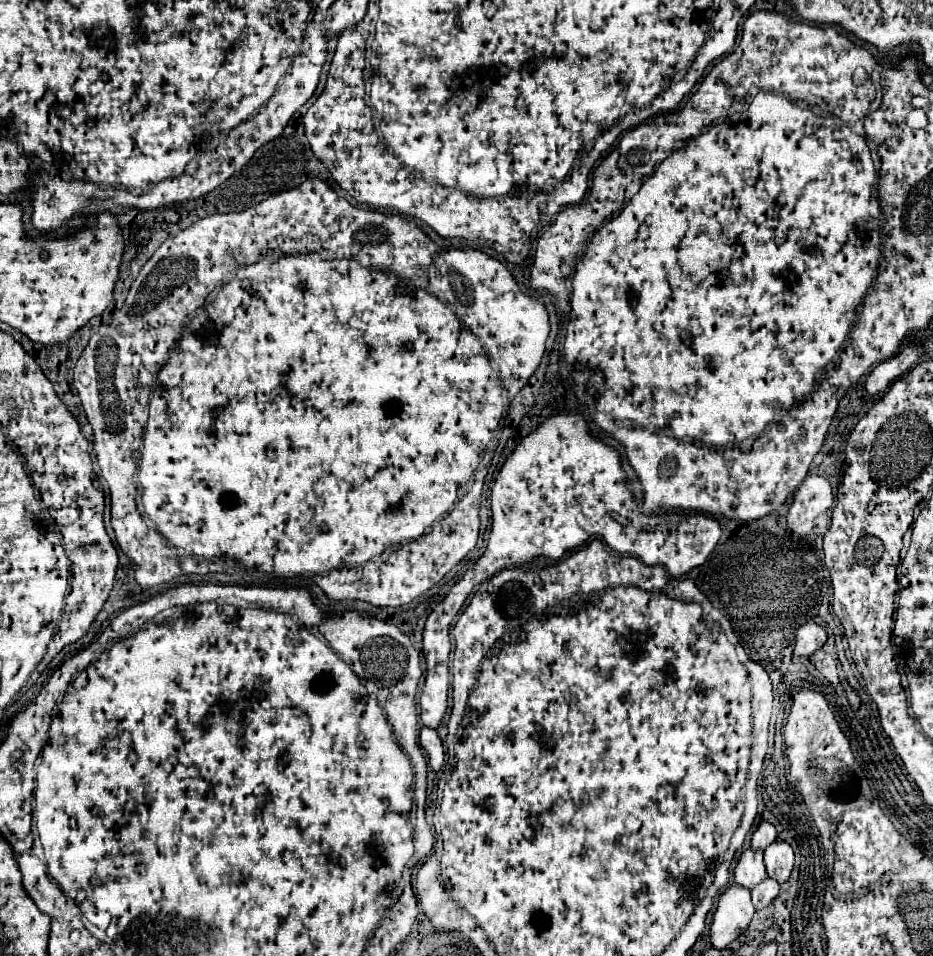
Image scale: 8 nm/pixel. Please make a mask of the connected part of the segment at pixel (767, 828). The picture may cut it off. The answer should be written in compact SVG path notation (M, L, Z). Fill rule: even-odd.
M760 822L760 826L756 828L756 832L752 834L750 848L754 848L754 850L766 850L774 840L776 840L776 828L770 822Z

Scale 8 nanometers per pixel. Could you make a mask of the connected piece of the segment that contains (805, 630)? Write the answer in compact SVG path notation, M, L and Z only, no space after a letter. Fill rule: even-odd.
M806 622L796 632L796 644L794 644L794 656L810 656L812 652L820 650L826 642L826 632L822 626L814 622Z

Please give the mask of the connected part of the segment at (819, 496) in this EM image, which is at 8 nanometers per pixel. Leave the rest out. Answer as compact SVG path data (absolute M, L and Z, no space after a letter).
M806 476L802 486L794 494L794 502L788 510L788 528L798 534L806 536L812 532L814 518L834 504L834 494L826 478L822 476Z

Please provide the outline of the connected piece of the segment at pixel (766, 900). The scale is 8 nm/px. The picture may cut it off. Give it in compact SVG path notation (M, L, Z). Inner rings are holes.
M766 878L766 882L758 884L752 890L752 904L754 904L754 908L762 910L768 904L772 904L772 900L778 896L778 890L780 890L780 884L772 882L772 878Z

